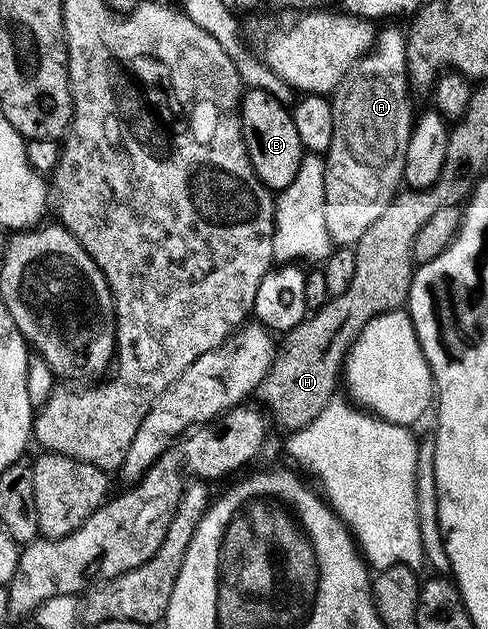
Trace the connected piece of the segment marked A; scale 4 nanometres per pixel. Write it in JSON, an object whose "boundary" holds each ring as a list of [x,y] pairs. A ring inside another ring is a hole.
{"boundary":[[[382,27],[378,31],[377,39],[373,41],[373,46],[369,49],[369,53],[345,75],[343,82],[331,96],[334,112],[334,134],[331,137],[330,148],[323,157],[326,184],[326,226],[331,240],[337,246],[356,246],[359,238],[363,238],[363,233],[375,222],[375,218],[379,218],[379,214],[383,214],[383,210],[387,210],[387,206],[393,201],[393,197],[397,195],[403,184],[401,179],[403,162],[407,158],[407,142],[411,138],[411,130],[413,129],[413,121],[415,119],[413,104],[409,101],[409,64],[411,64],[411,58],[407,54],[407,46],[405,45],[406,33],[402,29],[400,32],[397,28],[384,28]]]}

